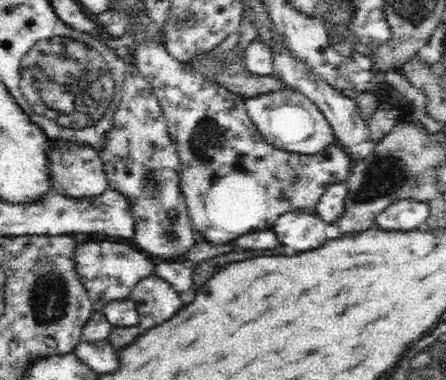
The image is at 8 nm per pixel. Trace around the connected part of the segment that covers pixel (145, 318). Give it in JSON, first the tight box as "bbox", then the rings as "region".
{"bbox":[130,274,183,329],"region":[[[155,274],[141,279],[133,288],[130,299],[136,304],[139,313],[138,323],[145,329],[167,321],[183,305],[177,290]]]}

